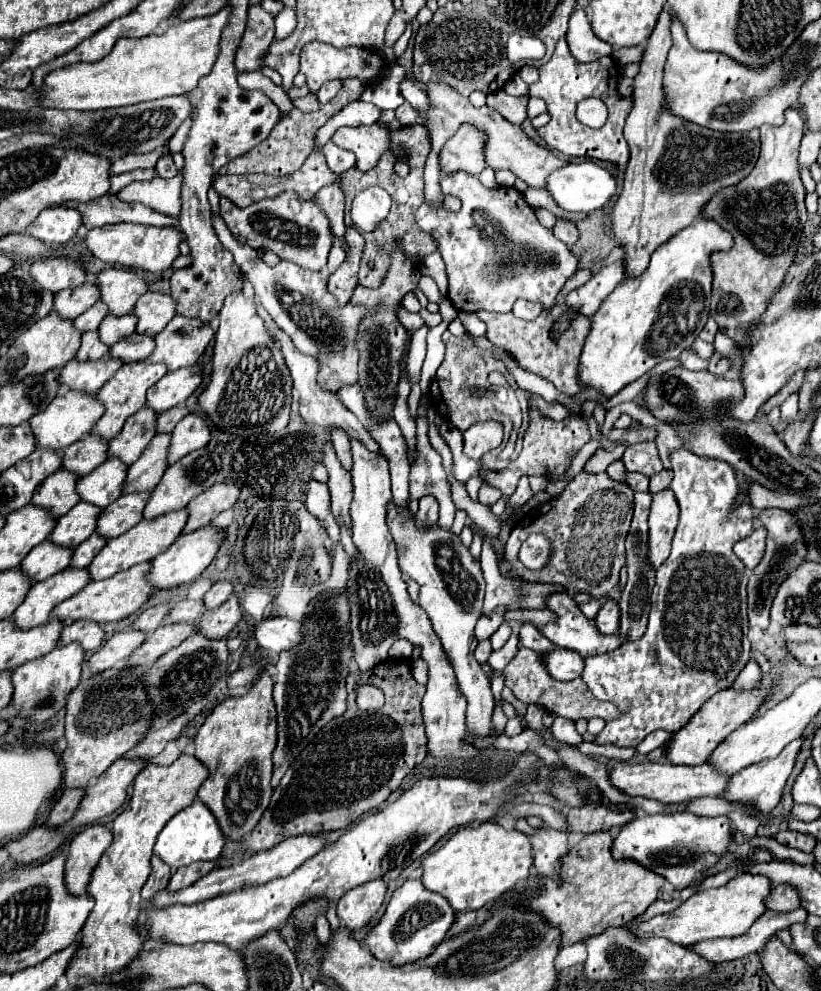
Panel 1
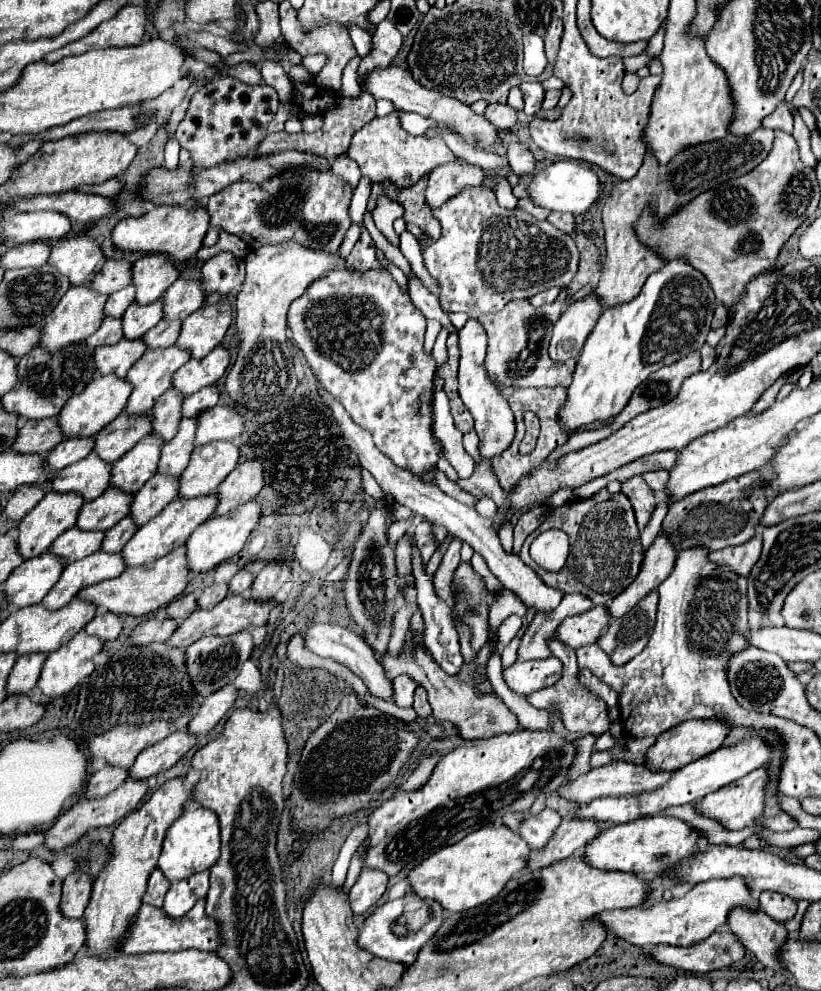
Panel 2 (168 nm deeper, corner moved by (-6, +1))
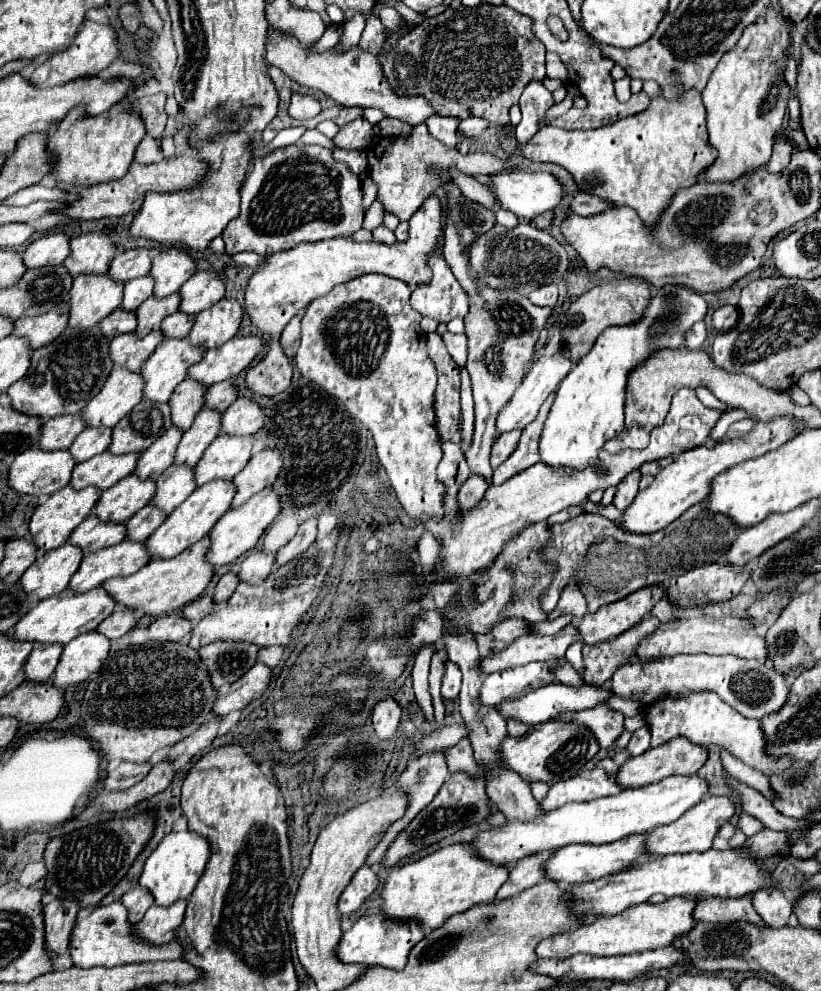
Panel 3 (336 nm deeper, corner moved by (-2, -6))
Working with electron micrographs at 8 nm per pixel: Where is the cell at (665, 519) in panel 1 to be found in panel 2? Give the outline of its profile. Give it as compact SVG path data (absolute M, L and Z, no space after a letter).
M661 532L657 536L657 540L649 546L649 550L645 552L641 572L633 580L633 584L629 588L625 588L625 592L621 592L621 596L617 596L617 600L611 600L611 604L605 606L609 616L611 618L621 618L641 598L645 598L653 590L657 590L661 580L665 580L669 576L669 572L673 570L675 558L677 558L677 552L671 546L671 540L667 538L665 532Z

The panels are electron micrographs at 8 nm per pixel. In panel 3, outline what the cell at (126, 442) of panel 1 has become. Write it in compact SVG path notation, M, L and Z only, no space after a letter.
M185 379L179 383L169 399L171 407L171 421L177 429L187 431L193 425L197 411L203 407L203 393L205 387L201 383L193 383L193 379Z

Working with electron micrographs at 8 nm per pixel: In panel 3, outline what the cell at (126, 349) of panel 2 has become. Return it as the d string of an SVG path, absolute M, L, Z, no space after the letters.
M151 331L143 339L137 339L133 333L115 337L109 345L109 359L113 359L115 367L139 371L161 341L163 341L161 331Z

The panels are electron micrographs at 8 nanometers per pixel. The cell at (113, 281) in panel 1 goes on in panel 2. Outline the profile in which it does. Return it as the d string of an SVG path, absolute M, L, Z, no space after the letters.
M147 254L133 266L133 284L137 284L139 304L161 300L165 290L179 278L177 262L163 254Z

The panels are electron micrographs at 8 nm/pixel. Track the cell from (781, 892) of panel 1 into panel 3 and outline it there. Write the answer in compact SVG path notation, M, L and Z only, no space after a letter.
M763 889L753 895L753 907L763 917L763 921L773 927L785 927L787 919L793 911L793 905L785 899L785 895L777 889Z

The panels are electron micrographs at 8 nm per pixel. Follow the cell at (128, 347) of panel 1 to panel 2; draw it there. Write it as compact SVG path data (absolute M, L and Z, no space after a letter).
M161 320L157 326L153 326L141 340L149 348L159 348L159 346L169 346L175 344L177 334L181 332L181 320Z

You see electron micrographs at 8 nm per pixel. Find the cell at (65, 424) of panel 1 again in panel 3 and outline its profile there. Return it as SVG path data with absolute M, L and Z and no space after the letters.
M115 367L109 375L109 379L105 381L105 387L101 389L101 393L97 393L87 407L83 409L83 419L87 423L87 427L115 427L125 413L129 413L143 397L143 381L139 373L133 371L125 371L123 367Z

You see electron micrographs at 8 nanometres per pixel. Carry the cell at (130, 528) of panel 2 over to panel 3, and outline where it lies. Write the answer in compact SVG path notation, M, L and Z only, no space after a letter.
M143 507L139 513L135 513L127 523L127 533L125 539L129 541L145 541L163 521L165 521L165 513L161 513L159 509L151 509L151 507Z

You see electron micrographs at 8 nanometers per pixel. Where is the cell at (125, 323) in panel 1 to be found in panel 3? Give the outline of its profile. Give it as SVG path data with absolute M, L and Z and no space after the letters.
M173 293L169 297L163 299L155 299L149 297L145 303L141 303L141 307L135 311L137 315L137 329L133 331L133 335L137 337L145 337L147 333L151 333L155 327L159 327L161 319L165 319L167 315L175 313L179 307L179 293Z

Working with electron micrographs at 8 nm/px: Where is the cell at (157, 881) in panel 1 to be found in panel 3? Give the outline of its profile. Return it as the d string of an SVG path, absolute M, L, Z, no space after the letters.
M135 885L121 897L121 903L129 909L129 921L137 923L137 919L141 919L141 915L145 915L145 911L153 905L153 895L149 895L149 891L145 891L143 887Z

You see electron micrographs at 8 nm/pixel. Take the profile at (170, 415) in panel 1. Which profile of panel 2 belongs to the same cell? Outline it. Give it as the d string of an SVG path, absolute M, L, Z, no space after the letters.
M207 386L207 388L201 388L199 392L187 396L185 402L183 402L183 416L185 418L199 416L201 412L213 408L219 402L219 394L221 392L219 392L217 386Z

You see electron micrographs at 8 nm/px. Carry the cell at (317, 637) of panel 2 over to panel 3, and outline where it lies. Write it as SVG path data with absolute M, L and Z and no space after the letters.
M385 695L375 707L373 707L373 727L379 735L379 739L389 739L395 735L397 731L397 725L399 725L399 719L401 719L401 707L399 703L391 697L391 695Z

